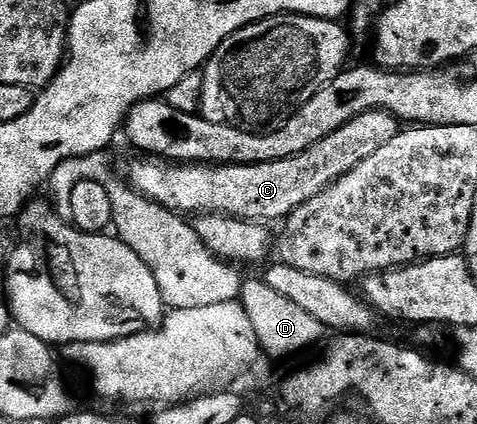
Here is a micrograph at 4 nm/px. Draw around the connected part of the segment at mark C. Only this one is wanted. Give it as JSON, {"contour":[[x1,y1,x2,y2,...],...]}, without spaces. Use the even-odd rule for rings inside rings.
{"contour":[[369,111,343,125,343,129,337,129,331,133,331,137,323,137,311,149,299,153,295,157,287,157,283,161,271,161,259,165,243,165,242,167,223,167,220,165,174,165,169,161,145,161,149,163,137,163,129,171,128,182,133,190,144,195,151,202,165,207,167,210,180,213,182,216,201,217,206,213,214,216,229,216,232,219,252,220,258,224,268,224,268,219,284,221,291,212,299,209,311,197,315,197,331,186,337,179,351,173,353,169,367,157,379,153,383,145,387,145,399,134,399,121,388,111]]}

